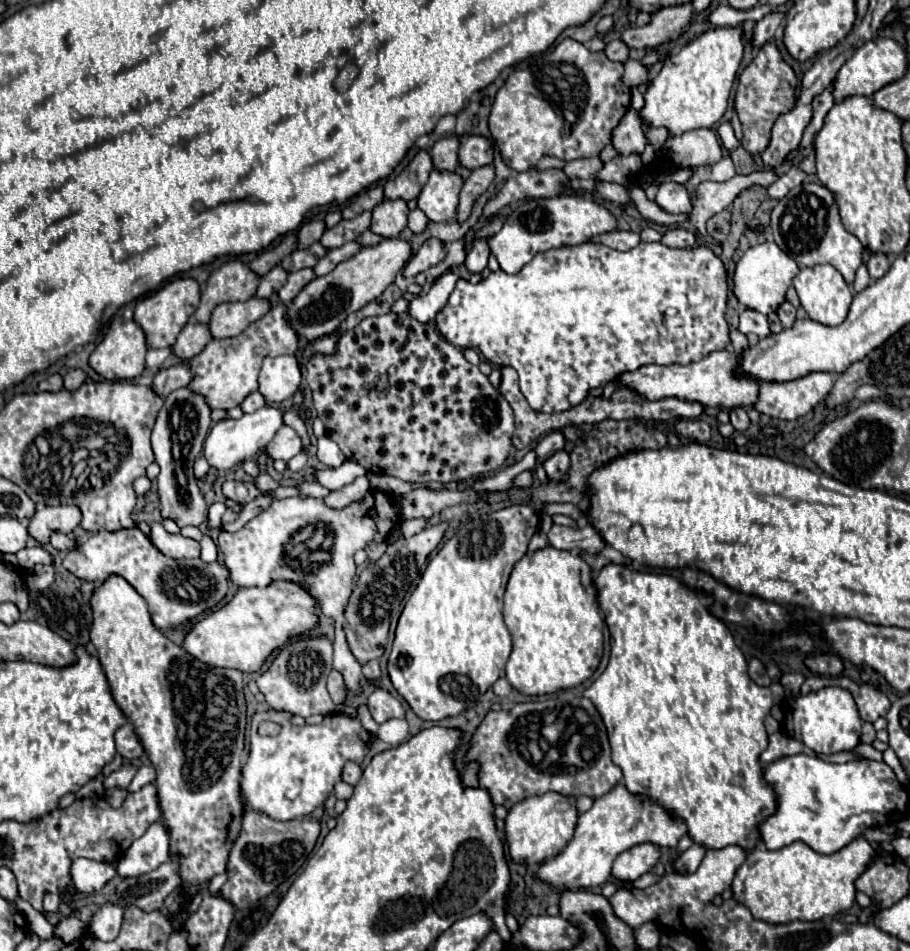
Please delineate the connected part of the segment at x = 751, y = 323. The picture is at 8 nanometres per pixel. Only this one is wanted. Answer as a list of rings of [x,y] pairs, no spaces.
[[[745,310],[745,312],[741,312],[739,332],[741,332],[741,334],[755,334],[755,336],[759,336],[759,338],[769,336],[771,330],[769,330],[767,316],[763,316],[763,314],[755,312],[755,310]]]

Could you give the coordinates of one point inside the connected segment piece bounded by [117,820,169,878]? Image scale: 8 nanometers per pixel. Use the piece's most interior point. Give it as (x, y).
(152, 849)

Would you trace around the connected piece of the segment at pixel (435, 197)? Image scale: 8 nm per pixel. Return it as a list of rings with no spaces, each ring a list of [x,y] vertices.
[[[433,170],[417,198],[417,208],[427,216],[429,222],[449,222],[455,218],[461,186],[461,176]]]

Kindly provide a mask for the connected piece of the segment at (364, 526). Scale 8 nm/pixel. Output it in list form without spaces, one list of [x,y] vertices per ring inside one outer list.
[[[371,490],[361,502],[343,510],[333,510],[317,498],[283,498],[275,500],[265,512],[255,516],[239,532],[219,534],[219,552],[229,570],[229,580],[239,588],[265,588],[275,580],[299,584],[317,600],[317,610],[335,620],[335,654],[333,668],[341,672],[345,688],[355,696],[363,694],[361,664],[351,654],[343,634],[343,610],[353,590],[355,562],[353,554],[369,542],[383,542],[399,522],[395,502],[385,492]]]

